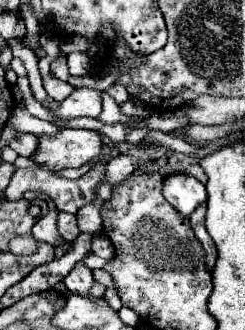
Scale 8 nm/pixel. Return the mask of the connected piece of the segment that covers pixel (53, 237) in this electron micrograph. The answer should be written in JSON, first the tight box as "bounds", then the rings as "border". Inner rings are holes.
{"bounds":[32,201,72,251],"border":[[[45,201],[50,208],[50,215],[46,215],[37,221],[32,228],[32,234],[38,241],[44,241],[50,243],[53,247],[62,244],[65,247],[65,251],[72,248],[72,243],[64,241],[57,230],[57,219],[56,219],[56,206],[53,201]]]}

